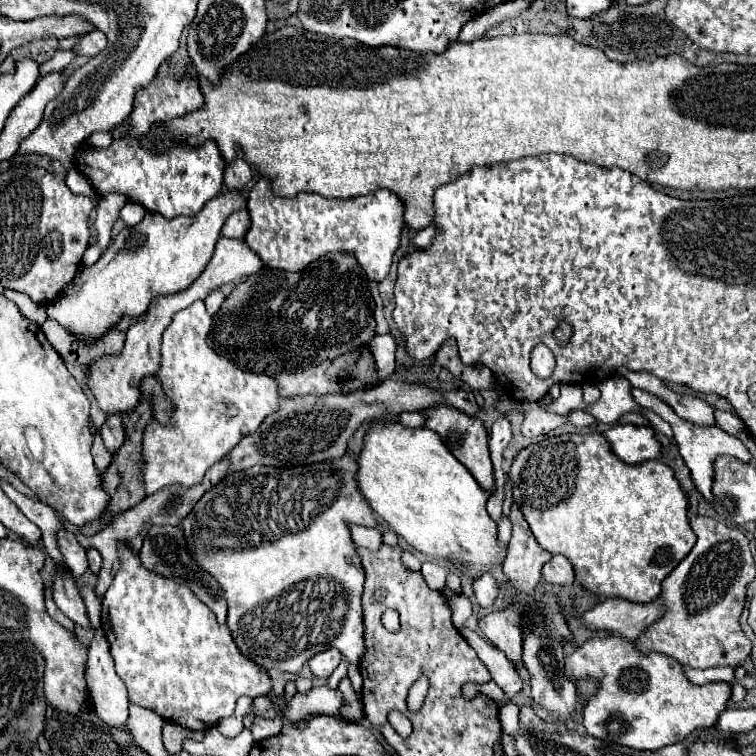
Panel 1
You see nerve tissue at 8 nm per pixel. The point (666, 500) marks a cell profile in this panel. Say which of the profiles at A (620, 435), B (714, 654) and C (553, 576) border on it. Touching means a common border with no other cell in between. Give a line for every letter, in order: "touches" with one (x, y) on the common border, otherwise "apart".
A: touches (620, 457)
B: touches (684, 557)
C: touches (570, 562)

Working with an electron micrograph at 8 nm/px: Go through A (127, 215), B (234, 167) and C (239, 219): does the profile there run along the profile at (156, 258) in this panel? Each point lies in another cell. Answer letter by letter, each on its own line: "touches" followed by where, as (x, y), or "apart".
A: touches (138, 222)
B: touches (234, 189)
C: touches (228, 217)

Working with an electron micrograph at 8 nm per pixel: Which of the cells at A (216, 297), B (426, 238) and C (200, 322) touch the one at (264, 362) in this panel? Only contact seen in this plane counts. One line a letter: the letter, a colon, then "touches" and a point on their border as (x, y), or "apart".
A: touches (219, 308)
B: apart
C: touches (229, 358)

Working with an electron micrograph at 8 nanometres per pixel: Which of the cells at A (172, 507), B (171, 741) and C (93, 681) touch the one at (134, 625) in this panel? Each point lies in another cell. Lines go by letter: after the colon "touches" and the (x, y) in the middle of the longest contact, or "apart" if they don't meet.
A: touches (118, 561)
B: touches (184, 726)
C: touches (114, 665)

